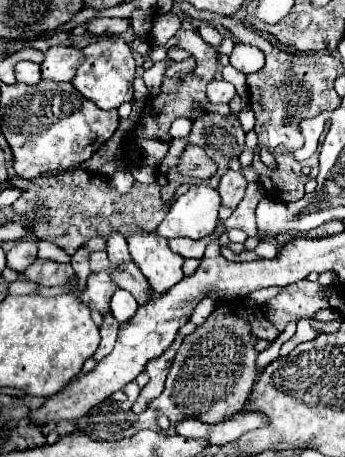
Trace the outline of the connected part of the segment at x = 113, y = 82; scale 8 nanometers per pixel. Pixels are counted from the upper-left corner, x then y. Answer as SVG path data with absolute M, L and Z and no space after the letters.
M98 37L96 41L82 47L82 63L72 85L86 99L92 99L100 109L116 109L120 107L120 103L134 99L134 77L136 61L132 57L132 47L122 37Z

